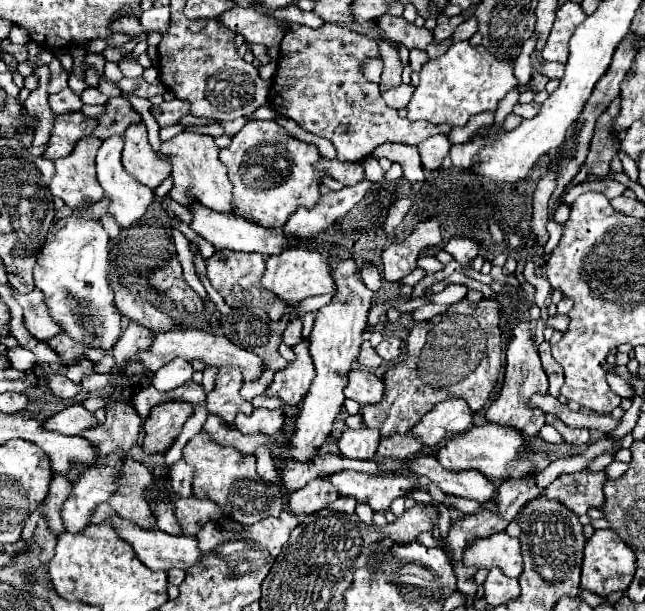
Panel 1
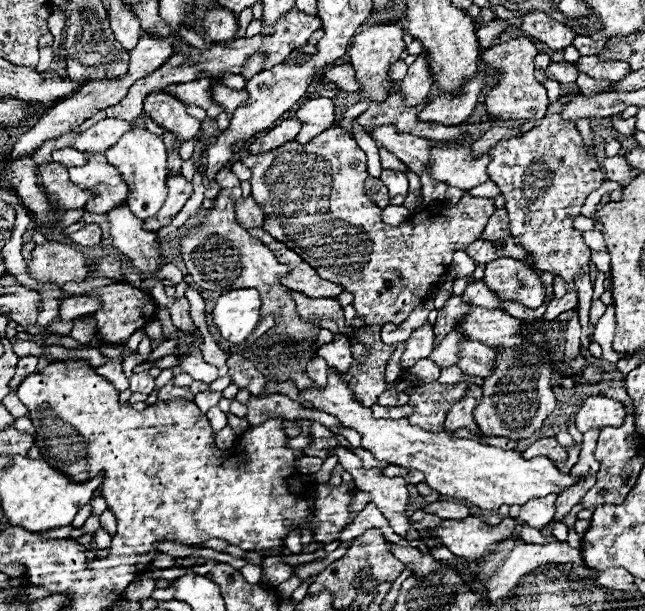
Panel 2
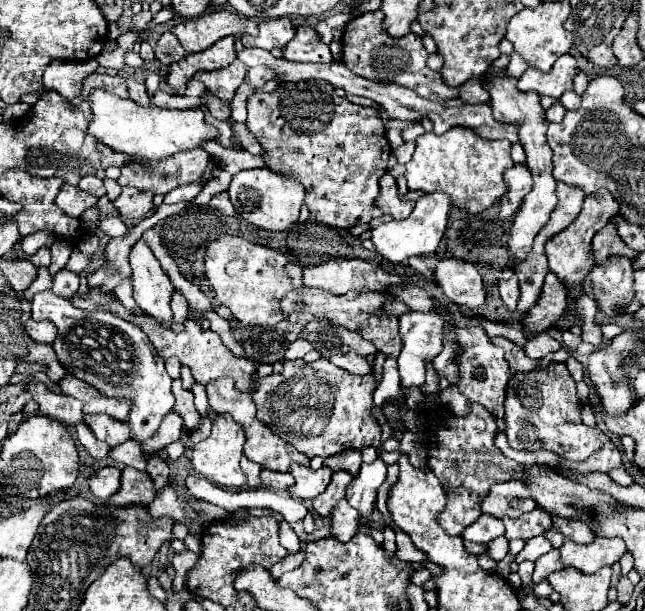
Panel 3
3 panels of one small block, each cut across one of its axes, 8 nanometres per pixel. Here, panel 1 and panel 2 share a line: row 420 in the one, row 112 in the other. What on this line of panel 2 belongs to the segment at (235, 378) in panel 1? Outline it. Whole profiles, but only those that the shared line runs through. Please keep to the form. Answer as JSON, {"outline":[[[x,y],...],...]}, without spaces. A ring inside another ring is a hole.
{"outline":[[[216,84],[212,94],[214,94],[214,100],[220,106],[224,106],[226,114],[234,114],[234,110],[238,108],[238,104],[242,104],[244,100],[248,100],[246,90],[232,90],[232,88],[226,88],[222,84]]]}

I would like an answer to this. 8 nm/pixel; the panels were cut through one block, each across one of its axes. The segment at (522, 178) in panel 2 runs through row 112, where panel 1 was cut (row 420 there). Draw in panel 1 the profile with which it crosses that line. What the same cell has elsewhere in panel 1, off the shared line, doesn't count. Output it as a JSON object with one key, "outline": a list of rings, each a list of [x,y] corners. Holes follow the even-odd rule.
{"outline":[[[546,414],[546,422],[552,424],[568,444],[582,446],[582,444],[588,444],[588,440],[590,440],[590,432],[586,428],[570,428],[562,420],[558,420],[558,416],[554,416],[554,414]]]}

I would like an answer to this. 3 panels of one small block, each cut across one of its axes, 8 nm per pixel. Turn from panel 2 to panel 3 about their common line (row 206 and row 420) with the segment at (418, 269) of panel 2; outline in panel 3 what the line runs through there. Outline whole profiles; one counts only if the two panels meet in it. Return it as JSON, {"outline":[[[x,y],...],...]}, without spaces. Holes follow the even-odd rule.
{"outline":[[[324,358],[316,366],[304,360],[280,360],[274,364],[270,376],[256,382],[252,400],[258,408],[258,418],[276,436],[284,438],[308,458],[328,458],[344,450],[380,446],[382,428],[372,416],[372,394],[376,386],[374,374],[354,376]],[[470,402],[470,412],[466,416],[442,412],[442,424],[436,410],[430,412],[430,416],[424,412],[424,434],[426,440],[430,440],[428,468],[438,476],[446,492],[446,508],[438,514],[438,524],[442,524],[448,536],[460,536],[462,530],[482,514],[480,502],[490,490],[490,484],[504,480],[526,480],[522,468],[508,460],[494,444],[498,434],[496,418],[476,402]]]}

